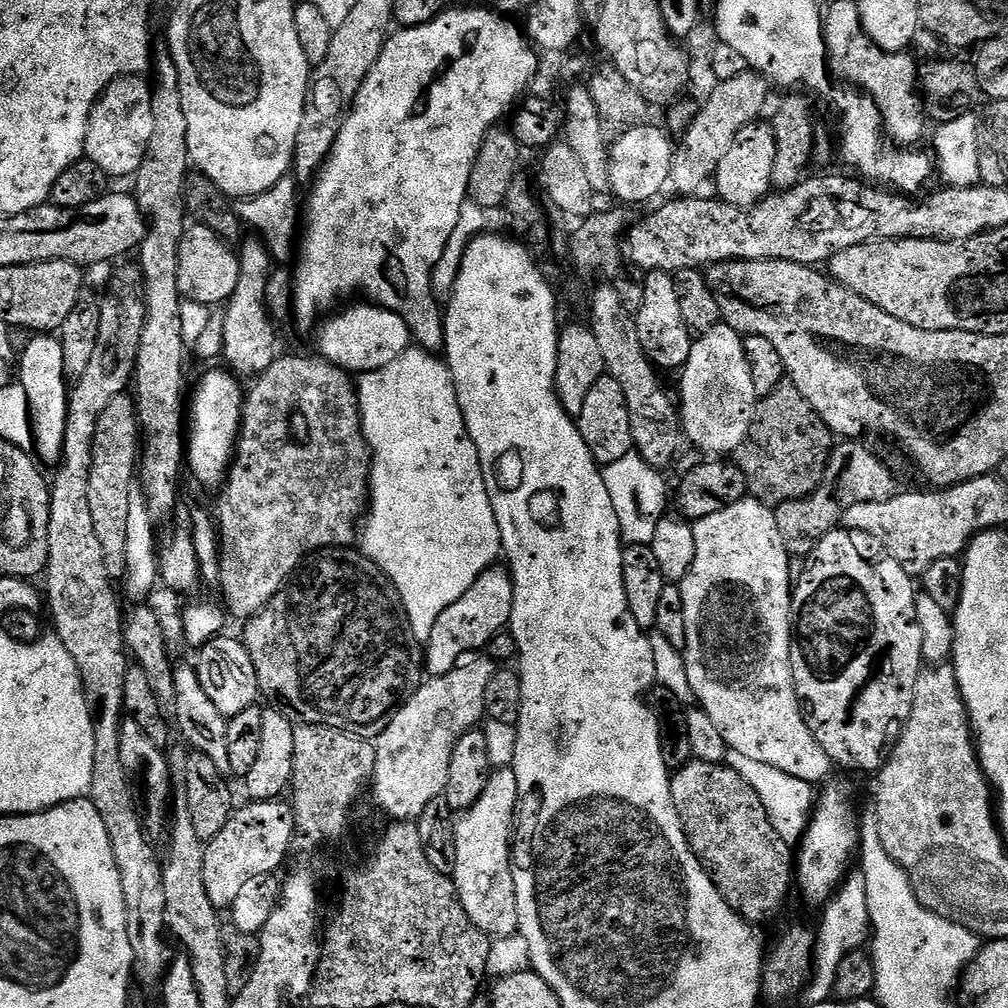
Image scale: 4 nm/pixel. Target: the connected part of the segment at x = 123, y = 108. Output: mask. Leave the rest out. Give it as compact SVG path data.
M120 77L92 107L84 143L85 157L110 178L135 175L145 157L154 130L152 92L149 83L145 82L141 77Z

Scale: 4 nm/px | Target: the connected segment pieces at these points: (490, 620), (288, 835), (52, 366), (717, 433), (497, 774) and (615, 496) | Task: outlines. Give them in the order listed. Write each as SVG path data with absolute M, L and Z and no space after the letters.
M504 566L487 568L482 575L454 602L454 606L446 606L442 614L434 622L434 630L430 630L430 638L426 645L426 672L429 677L441 676L465 658L471 657L479 650L487 649L492 639L505 631L512 622L514 606L514 588L512 574Z
M277 798L245 805L245 808L237 807L233 811L226 826L222 826L213 840L207 841L204 849L202 878L206 878L206 894L210 894L210 902L218 910L231 909L233 902L251 885L248 883L252 876L261 878L268 873L275 873L276 867L287 858L292 840L297 839L296 816L291 803Z
M38 334L34 337L22 352L20 368L18 364L18 382L27 396L29 420L32 424L32 436L35 453L43 462L57 463L64 451L66 418L68 417L68 393L70 391L64 374L65 356L57 337L50 334Z
M726 323L715 324L706 334L697 337L690 352L690 358L681 369L680 400L678 396L678 415L681 431L688 439L708 456L726 456L735 453L745 441L752 425L753 412L758 399L750 377L748 363L745 360L743 337Z
M511 766L497 768L489 775L488 781L486 782L486 788L482 790L482 796L478 798L478 802L474 802L474 806L470 806L465 812L459 813L454 820L456 825L456 829L454 830L454 850L456 851L456 857L454 858L454 866L452 867L450 876L456 885L456 897L460 900L462 910L466 910L470 922L477 930L479 930L479 932L484 933L484 935L489 938L515 936L518 932L518 902L516 901L516 895L514 894L514 878L512 877L512 842L514 839L514 825L518 819L519 803L518 778L514 774L514 770Z
M631 452L625 458L605 465L601 472L606 490L618 517L621 543L624 545L651 544L654 527L664 515L666 506L666 482L664 474L652 468L639 453Z

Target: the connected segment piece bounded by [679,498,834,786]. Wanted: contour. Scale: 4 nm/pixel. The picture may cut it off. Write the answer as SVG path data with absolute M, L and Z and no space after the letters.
M745 498L734 502L734 506L726 506L726 510L718 510L718 514L710 514L706 518L692 524L694 530L694 566L686 578L679 581L682 594L682 610L686 614L686 642L682 649L686 678L690 682L690 690L698 705L714 724L721 738L728 743L731 751L746 754L746 758L754 758L754 762L764 762L766 766L774 766L774 770L782 770L794 778L808 781L816 786L829 779L828 771L833 771L834 765L827 754L818 746L808 729L808 721L802 711L800 697L796 695L796 683L792 677L790 666L790 650L792 649L792 590L794 587L794 568L788 565L790 549L782 542L782 534L778 534L778 522L775 511L760 500Z

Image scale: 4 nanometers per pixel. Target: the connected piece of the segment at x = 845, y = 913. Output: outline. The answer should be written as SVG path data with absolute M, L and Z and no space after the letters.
M856 882L853 888L845 887L844 896L833 895L832 899L823 905L824 917L820 920L820 929L814 932L814 947L812 949L812 967L810 979L802 992L802 1000L808 1004L820 1004L832 996L834 974L838 974L838 965L846 954L861 951L870 936L871 918L867 910L864 885Z

